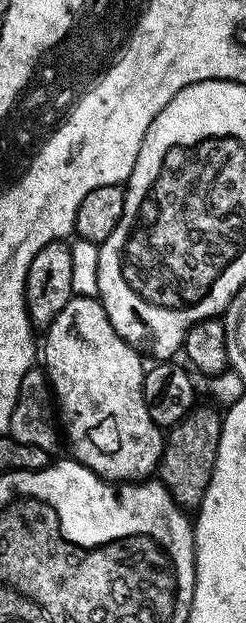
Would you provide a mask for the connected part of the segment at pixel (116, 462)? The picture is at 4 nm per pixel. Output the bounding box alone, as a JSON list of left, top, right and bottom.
[43,296,165,480]

